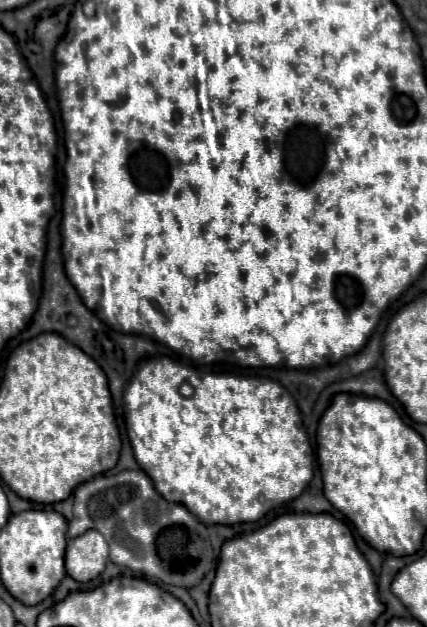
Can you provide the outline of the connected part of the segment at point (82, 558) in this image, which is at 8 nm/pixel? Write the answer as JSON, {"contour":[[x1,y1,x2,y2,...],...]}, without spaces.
{"contour":[[86,530,82,536,68,542,66,572,76,582,96,578,108,562,108,544,96,530]]}

